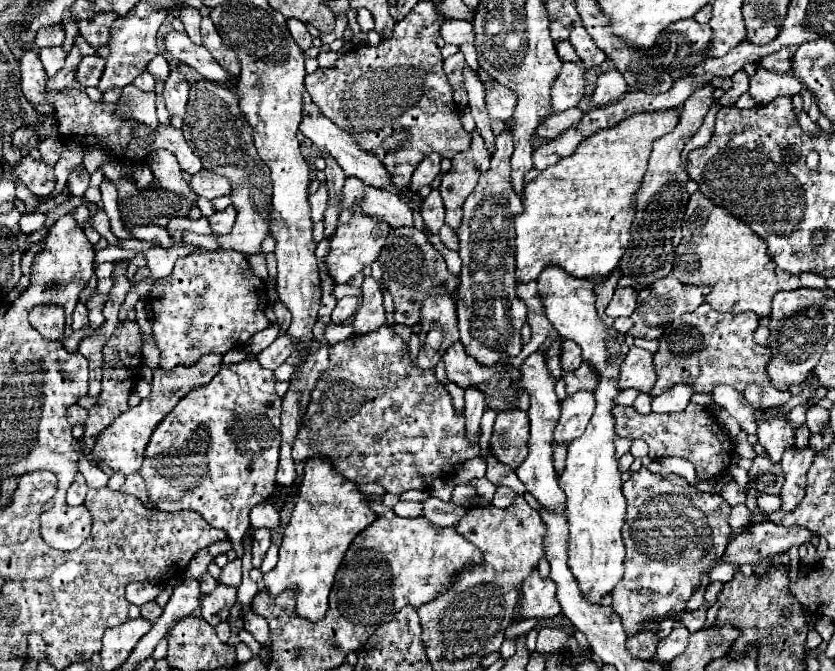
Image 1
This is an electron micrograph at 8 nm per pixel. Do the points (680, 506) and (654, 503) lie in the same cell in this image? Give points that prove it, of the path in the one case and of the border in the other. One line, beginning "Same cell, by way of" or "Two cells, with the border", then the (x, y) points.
Same cell, by way of (665, 497)

